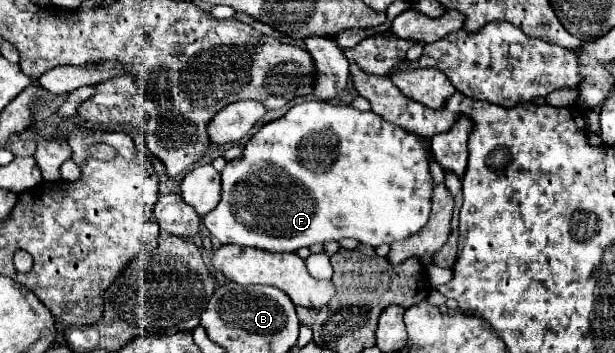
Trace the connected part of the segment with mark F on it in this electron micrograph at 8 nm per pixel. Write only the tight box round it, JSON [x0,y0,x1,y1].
[204,101,434,253]

